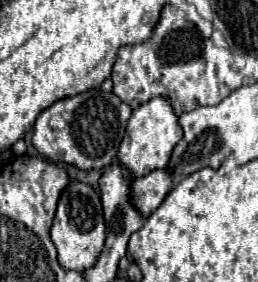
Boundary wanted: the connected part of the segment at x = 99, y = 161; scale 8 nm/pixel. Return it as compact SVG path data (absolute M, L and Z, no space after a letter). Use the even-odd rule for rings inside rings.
M88 90L72 98L62 98L46 108L34 124L32 144L52 162L74 164L82 170L100 170L114 162L130 116L132 108L124 104L114 92L106 94L102 90Z

